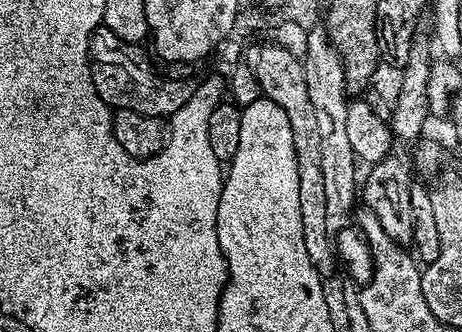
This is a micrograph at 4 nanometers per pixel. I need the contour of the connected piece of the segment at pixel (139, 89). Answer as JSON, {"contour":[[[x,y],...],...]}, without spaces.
{"contour":[[[95,29],[90,35],[90,74],[94,86],[100,99],[104,99],[111,110],[127,109],[149,117],[168,119],[176,111],[180,111],[184,103],[188,103],[195,82],[169,81],[168,78],[161,77],[142,48],[141,44],[121,41],[111,29]]]}

